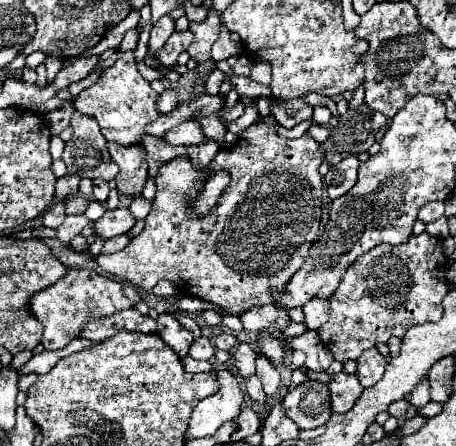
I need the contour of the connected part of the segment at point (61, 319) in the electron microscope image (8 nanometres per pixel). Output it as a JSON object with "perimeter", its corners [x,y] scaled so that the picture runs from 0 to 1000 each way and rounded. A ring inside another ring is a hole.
{"perimeter":[[[156,601],[129,632],[68,668],[68,700],[94,726],[99,785],[134,785],[169,758],[200,717],[248,709],[257,695],[296,691],[305,673],[314,673],[314,664],[287,637],[226,623],[204,601]]]}

